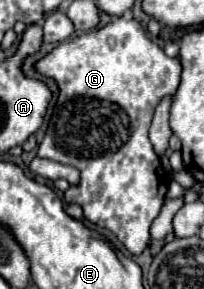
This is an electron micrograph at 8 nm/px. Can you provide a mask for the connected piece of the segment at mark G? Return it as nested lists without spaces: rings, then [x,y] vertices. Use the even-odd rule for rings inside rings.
[[[116,17],[100,29],[92,29],[60,43],[52,53],[40,59],[36,67],[42,75],[54,77],[60,85],[48,131],[38,145],[38,157],[74,165],[80,171],[80,185],[72,185],[70,191],[64,193],[66,203],[78,203],[90,223],[110,229],[132,255],[140,255],[150,243],[150,225],[164,205],[169,179],[150,145],[148,129],[160,99],[174,95],[180,85],[180,61],[168,57],[156,43],[152,43],[136,19]]]

